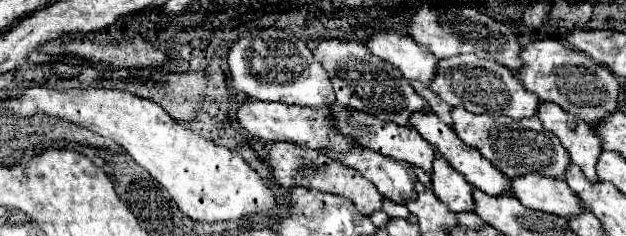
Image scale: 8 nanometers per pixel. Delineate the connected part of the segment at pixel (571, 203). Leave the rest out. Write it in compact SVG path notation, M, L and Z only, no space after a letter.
M530 172L526 176L510 178L510 192L524 206L540 212L574 216L582 208L582 202L562 178L544 178L540 174Z

